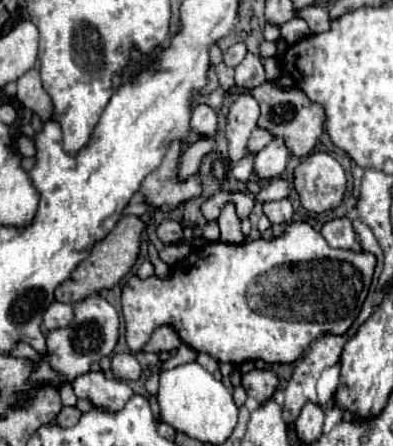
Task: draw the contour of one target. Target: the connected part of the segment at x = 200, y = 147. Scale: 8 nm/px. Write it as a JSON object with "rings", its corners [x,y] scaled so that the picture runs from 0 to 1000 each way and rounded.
{"rings":[[[511,312],[511,316],[491,321],[491,325],[466,343],[466,374],[455,379],[455,392],[461,392],[455,401],[471,406],[471,401],[481,401],[486,392],[496,392],[501,379],[506,379],[511,352],[517,352],[527,339],[537,339],[537,334],[547,334],[547,321],[542,321],[537,312]]]}

